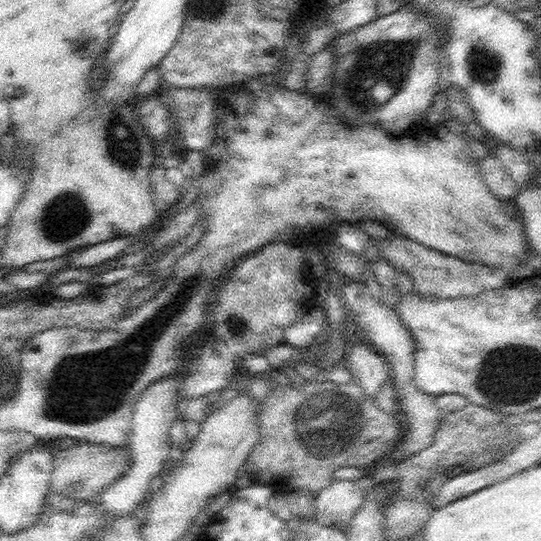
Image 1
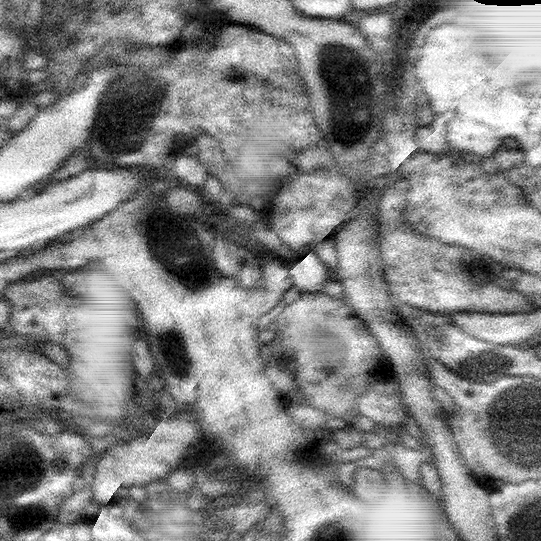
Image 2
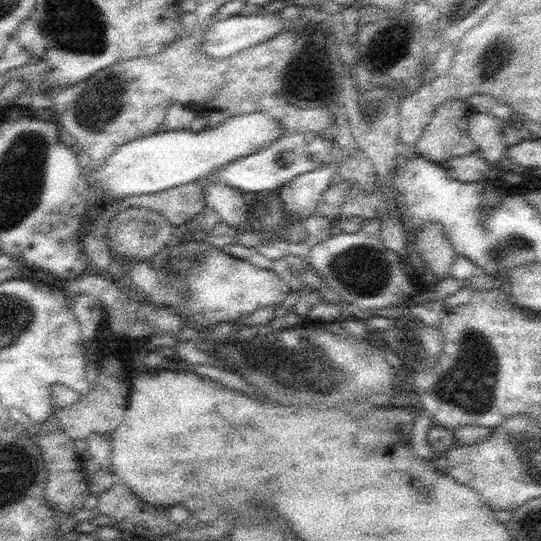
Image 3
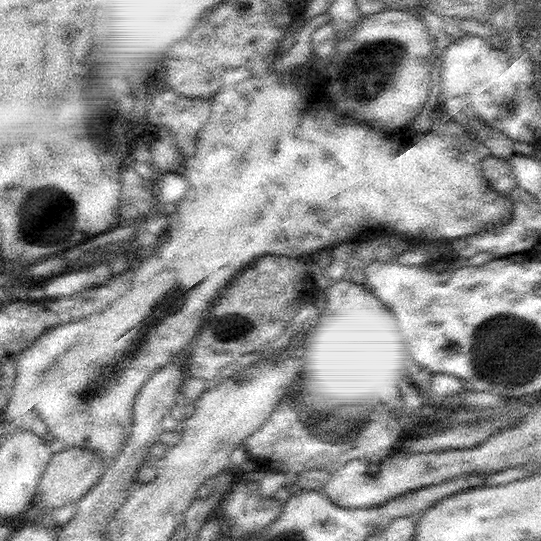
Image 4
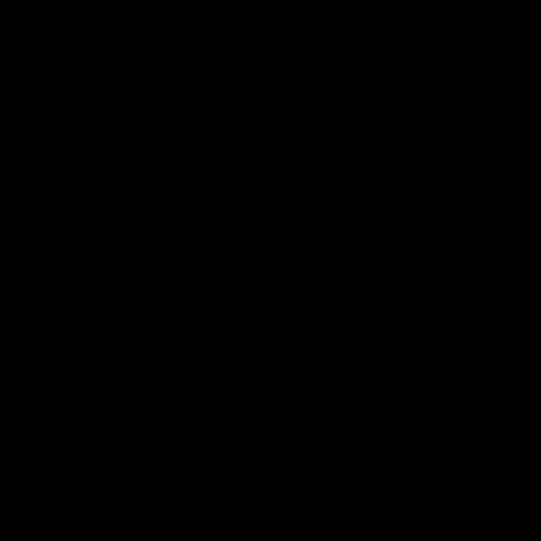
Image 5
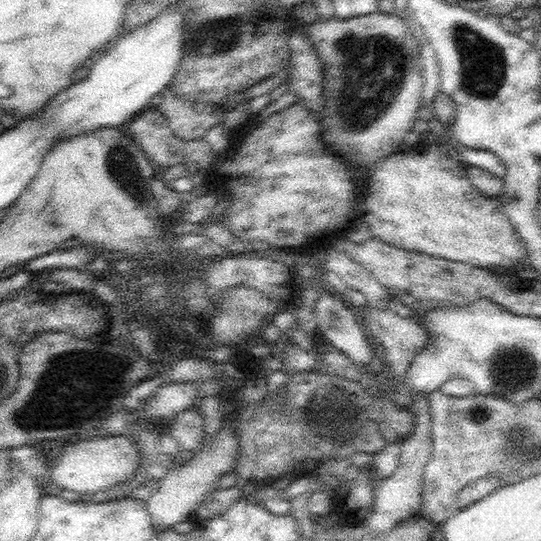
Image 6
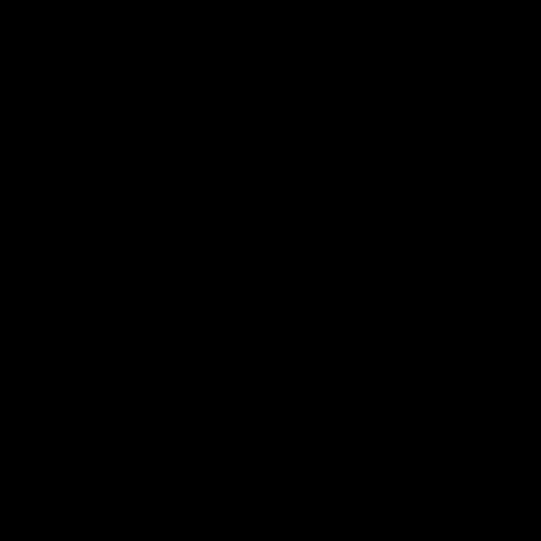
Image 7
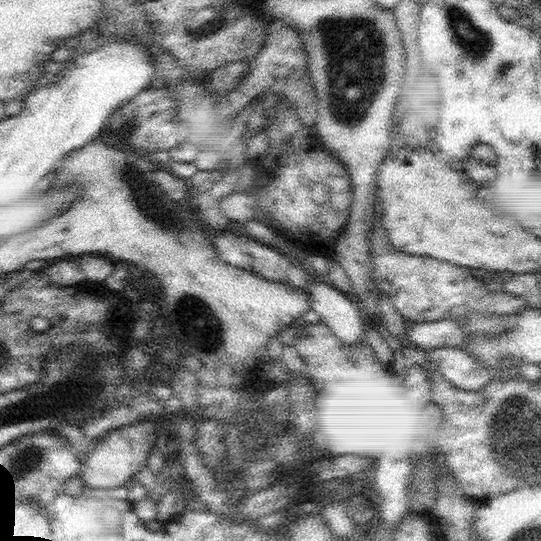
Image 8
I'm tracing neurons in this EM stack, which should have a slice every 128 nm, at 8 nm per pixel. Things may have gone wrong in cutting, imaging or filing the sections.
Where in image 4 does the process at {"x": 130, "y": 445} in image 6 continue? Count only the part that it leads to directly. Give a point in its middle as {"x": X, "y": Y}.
{"x": 72, "y": 474}

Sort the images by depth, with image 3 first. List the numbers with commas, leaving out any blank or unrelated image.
3, 2, 8, 6, 1, 4

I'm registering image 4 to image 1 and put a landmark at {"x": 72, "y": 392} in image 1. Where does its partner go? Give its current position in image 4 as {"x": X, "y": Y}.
{"x": 82, "y": 385}

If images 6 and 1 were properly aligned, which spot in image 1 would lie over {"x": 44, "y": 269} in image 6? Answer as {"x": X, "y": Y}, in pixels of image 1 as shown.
{"x": 53, "y": 272}

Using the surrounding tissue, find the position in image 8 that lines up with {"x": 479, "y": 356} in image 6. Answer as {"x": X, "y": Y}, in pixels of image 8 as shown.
{"x": 474, "y": 349}

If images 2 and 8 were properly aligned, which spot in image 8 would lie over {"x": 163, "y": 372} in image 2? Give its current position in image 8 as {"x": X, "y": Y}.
{"x": 179, "y": 342}

